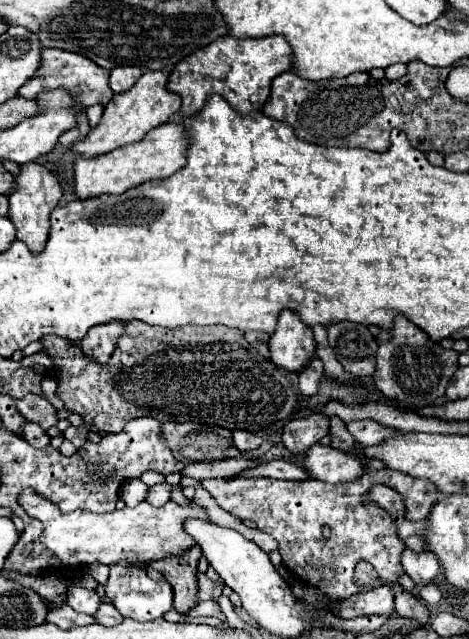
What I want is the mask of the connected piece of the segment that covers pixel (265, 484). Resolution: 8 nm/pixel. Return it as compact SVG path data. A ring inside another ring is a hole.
M393 469L369 471L369 473L363 473L355 481L337 483L337 485L323 483L317 479L287 481L287 479L269 479L269 477L261 477L261 479L243 479L243 477L205 479L205 481L201 481L201 485L203 485L203 489L207 489L213 495L213 499L219 503L219 507L223 507L225 511L229 511L231 515L235 515L239 519L253 521L257 525L257 529L269 533L279 543L277 551L283 557L283 565L289 571L293 571L301 581L319 589L329 599L329 605L337 611L341 607L341 601L345 601L357 593L363 593L363 587L355 583L355 575L353 575L353 569L359 559L365 559L375 567L381 585L397 585L399 577L405 573L403 565L401 565L401 555L403 555L405 545L399 541L397 529L395 529L391 517L381 507L367 505L365 501L361 501L361 495L367 493L367 489L371 485L375 485L375 481L391 485L395 491L401 493L401 497L405 501L405 517L409 521L421 521L423 517L427 517L429 507L437 501L437 487L431 481L407 477L405 473L399 473ZM325 527L329 527L329 531L331 531L331 537L327 543L323 541Z

